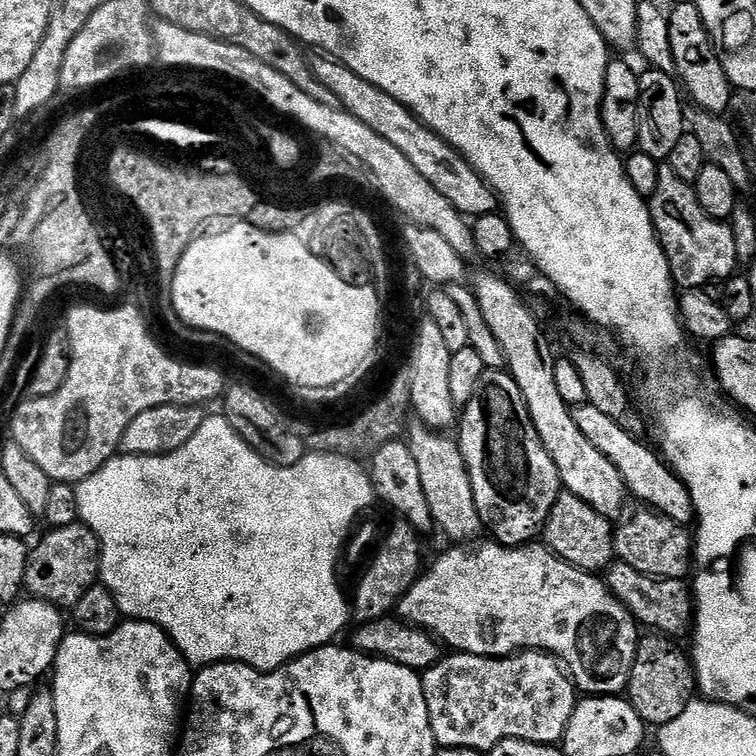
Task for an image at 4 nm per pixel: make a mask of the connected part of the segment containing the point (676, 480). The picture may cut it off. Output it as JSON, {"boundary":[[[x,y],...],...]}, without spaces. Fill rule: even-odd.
{"boundary":[[[587,403],[573,407],[572,417],[574,422],[578,422],[578,430],[582,430],[586,438],[590,438],[591,444],[602,454],[606,454],[610,462],[614,462],[618,474],[622,474],[622,482],[635,499],[636,496],[640,499],[641,505],[661,512],[663,516],[679,524],[688,526],[693,523],[694,509],[692,501],[688,499],[684,483],[653,449],[652,453],[643,444],[645,442],[643,439],[626,434],[626,430],[622,430],[618,422],[613,422],[608,415],[600,413],[595,406]]]}

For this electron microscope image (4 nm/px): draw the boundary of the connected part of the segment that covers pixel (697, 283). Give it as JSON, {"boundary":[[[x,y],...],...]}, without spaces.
{"boundary":[[[661,167],[658,174],[658,190],[648,200],[648,209],[652,215],[652,225],[656,227],[656,237],[660,240],[662,250],[668,259],[670,274],[673,285],[680,290],[700,290],[711,282],[723,282],[737,271],[736,251],[734,250],[734,234],[731,223],[723,220],[715,220],[702,206],[696,197],[696,190],[693,185],[682,182],[678,174],[668,167]]]}

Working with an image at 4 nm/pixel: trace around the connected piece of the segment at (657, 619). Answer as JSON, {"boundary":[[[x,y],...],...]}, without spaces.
{"boundary":[[[616,560],[606,569],[606,583],[614,598],[618,598],[618,602],[630,610],[637,625],[669,638],[689,635],[694,623],[694,601],[684,580],[659,580],[634,570],[634,566],[626,566],[626,562]]]}

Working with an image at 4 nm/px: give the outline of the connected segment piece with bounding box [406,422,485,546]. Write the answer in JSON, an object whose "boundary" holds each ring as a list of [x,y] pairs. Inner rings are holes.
{"boundary":[[[412,422],[406,428],[406,443],[414,462],[418,465],[418,474],[422,478],[422,490],[426,493],[426,502],[430,505],[433,525],[444,536],[452,539],[456,546],[481,539],[485,531],[478,506],[474,502],[474,486],[470,486],[470,474],[462,458],[462,450],[455,439],[452,440],[443,431],[429,428],[421,422]],[[472,540],[472,541],[468,541]]]}

